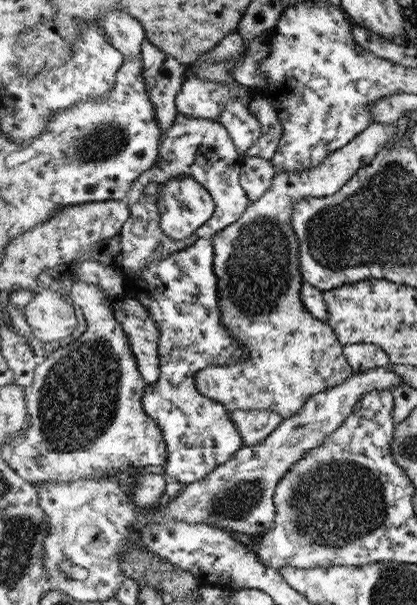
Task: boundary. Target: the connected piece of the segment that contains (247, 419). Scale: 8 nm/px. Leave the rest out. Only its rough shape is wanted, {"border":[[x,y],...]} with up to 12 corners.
{"border":[[268,409],[228,416],[247,447],[261,443],[284,420]]}

